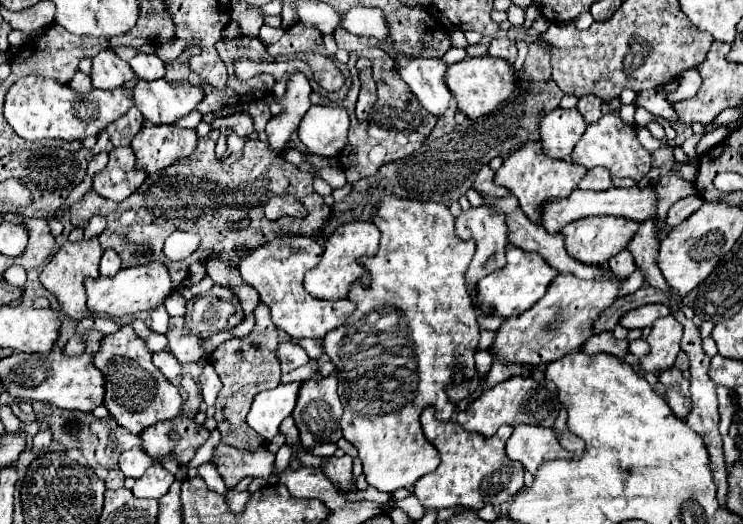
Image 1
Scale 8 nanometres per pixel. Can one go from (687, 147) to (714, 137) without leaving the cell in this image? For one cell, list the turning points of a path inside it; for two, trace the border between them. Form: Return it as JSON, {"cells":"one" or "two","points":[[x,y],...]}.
{"cells":"two","points":[[698,157],[696,152],[697,143],[707,133]]}

